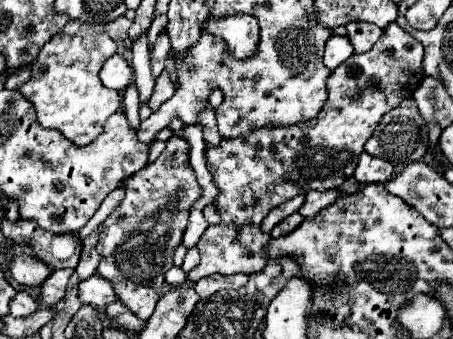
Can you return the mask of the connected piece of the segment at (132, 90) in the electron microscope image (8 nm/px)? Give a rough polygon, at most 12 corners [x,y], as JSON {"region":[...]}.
{"region":[[130,84],[124,92],[124,114],[130,128],[140,126],[138,92]]}

